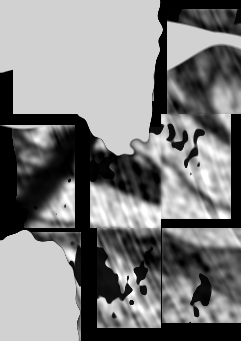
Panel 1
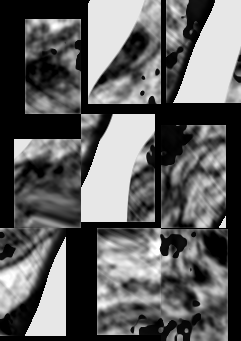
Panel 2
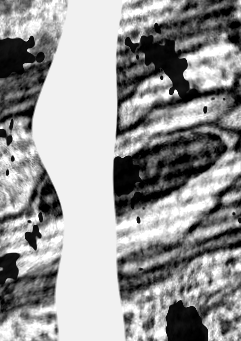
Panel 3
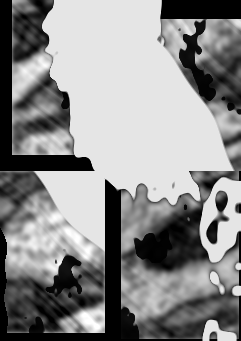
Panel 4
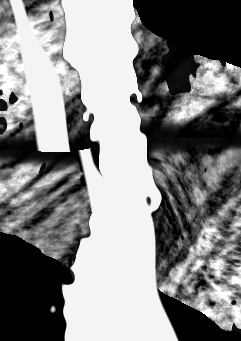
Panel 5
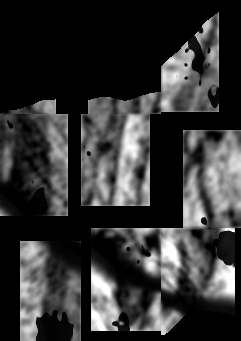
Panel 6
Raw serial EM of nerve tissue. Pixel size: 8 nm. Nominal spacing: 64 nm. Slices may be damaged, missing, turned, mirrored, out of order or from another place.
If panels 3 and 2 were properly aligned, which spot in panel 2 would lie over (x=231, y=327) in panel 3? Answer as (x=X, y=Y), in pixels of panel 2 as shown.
(x=198, y=268)

